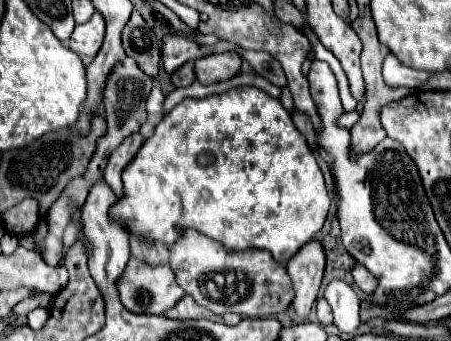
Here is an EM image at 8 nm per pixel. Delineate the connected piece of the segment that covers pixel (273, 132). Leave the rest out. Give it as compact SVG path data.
M238 86L224 94L186 98L168 112L156 132L144 142L136 158L126 166L124 198L112 206L112 218L124 220L134 236L160 242L160 236L174 234L174 228L194 228L204 236L220 240L226 250L262 248L270 250L276 262L288 262L324 226L330 196L320 166L296 130L292 114L280 100L254 86Z

